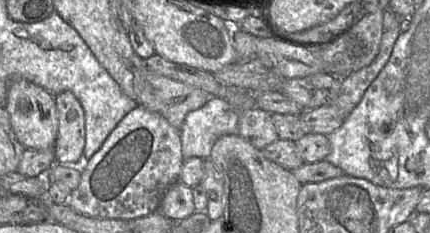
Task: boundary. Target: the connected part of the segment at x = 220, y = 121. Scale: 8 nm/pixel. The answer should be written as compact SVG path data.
M211 97L201 108L187 114L180 130L183 159L210 157L218 138L238 134L240 111L225 99Z

